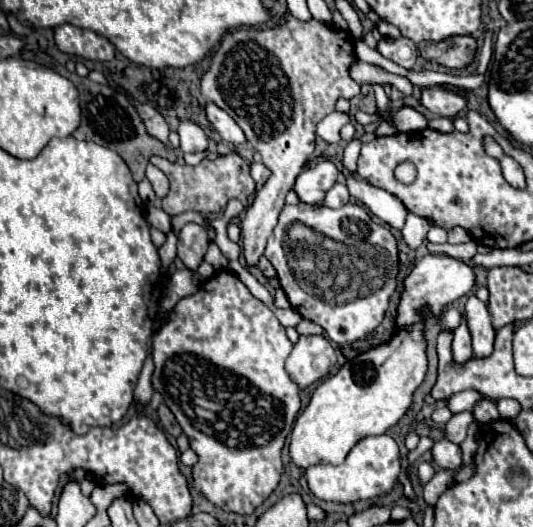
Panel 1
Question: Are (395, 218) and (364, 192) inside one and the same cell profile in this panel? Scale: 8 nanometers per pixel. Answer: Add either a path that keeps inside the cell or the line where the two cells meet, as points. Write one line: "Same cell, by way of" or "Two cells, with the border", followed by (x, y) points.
Same cell, by way of (380, 202)

